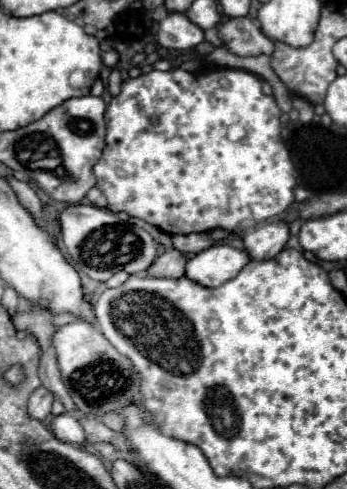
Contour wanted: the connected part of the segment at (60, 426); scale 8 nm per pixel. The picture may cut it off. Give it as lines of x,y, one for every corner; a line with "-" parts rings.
71,415
53,417
51,431
53,431
53,437
59,439
59,441
73,443
73,445
79,445
79,447
85,445
85,431
79,425
79,421
75,417
71,417

